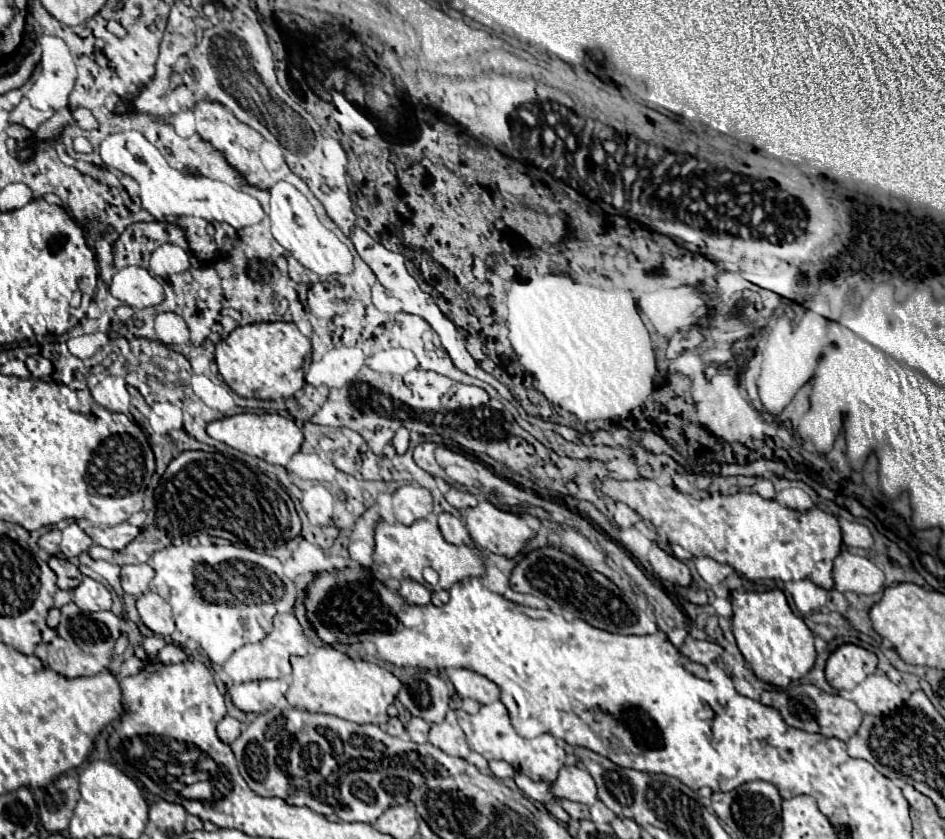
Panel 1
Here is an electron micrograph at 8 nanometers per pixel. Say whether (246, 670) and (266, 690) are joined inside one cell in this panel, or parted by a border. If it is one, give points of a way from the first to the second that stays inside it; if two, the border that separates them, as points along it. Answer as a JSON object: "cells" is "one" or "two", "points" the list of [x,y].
{"cells":"two","points":[[228,691],[228,687],[232,687],[232,685],[240,685],[240,683],[250,681],[280,681],[280,685],[284,689],[284,699],[286,699]]}

